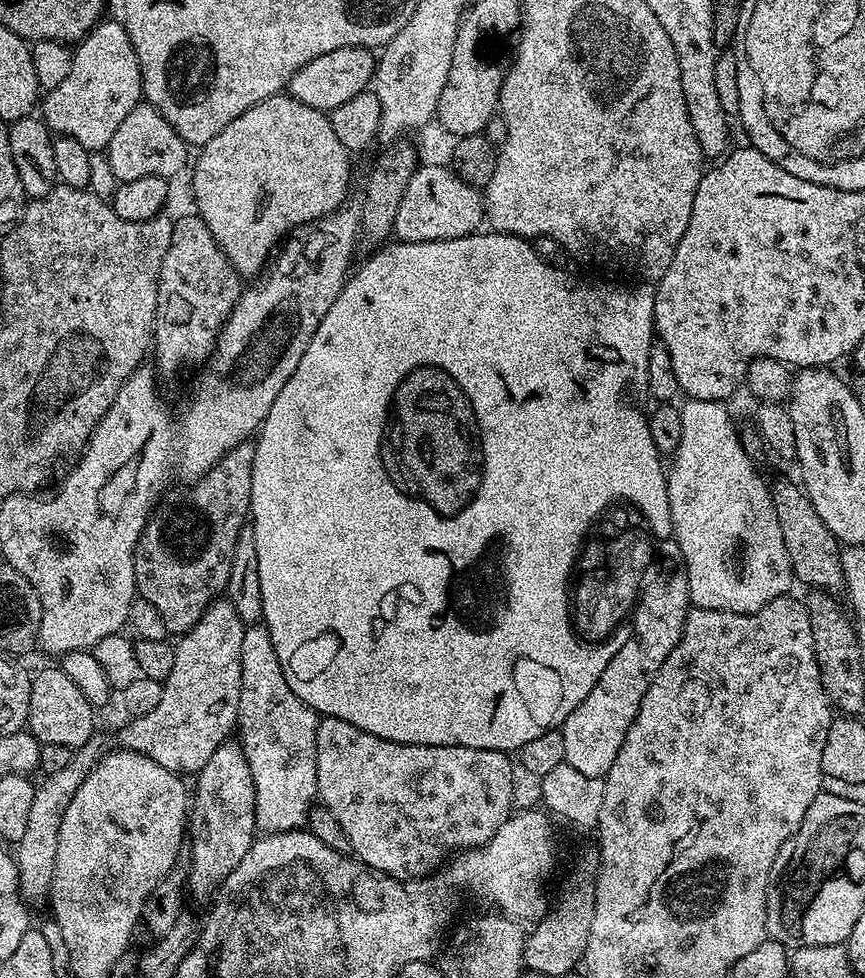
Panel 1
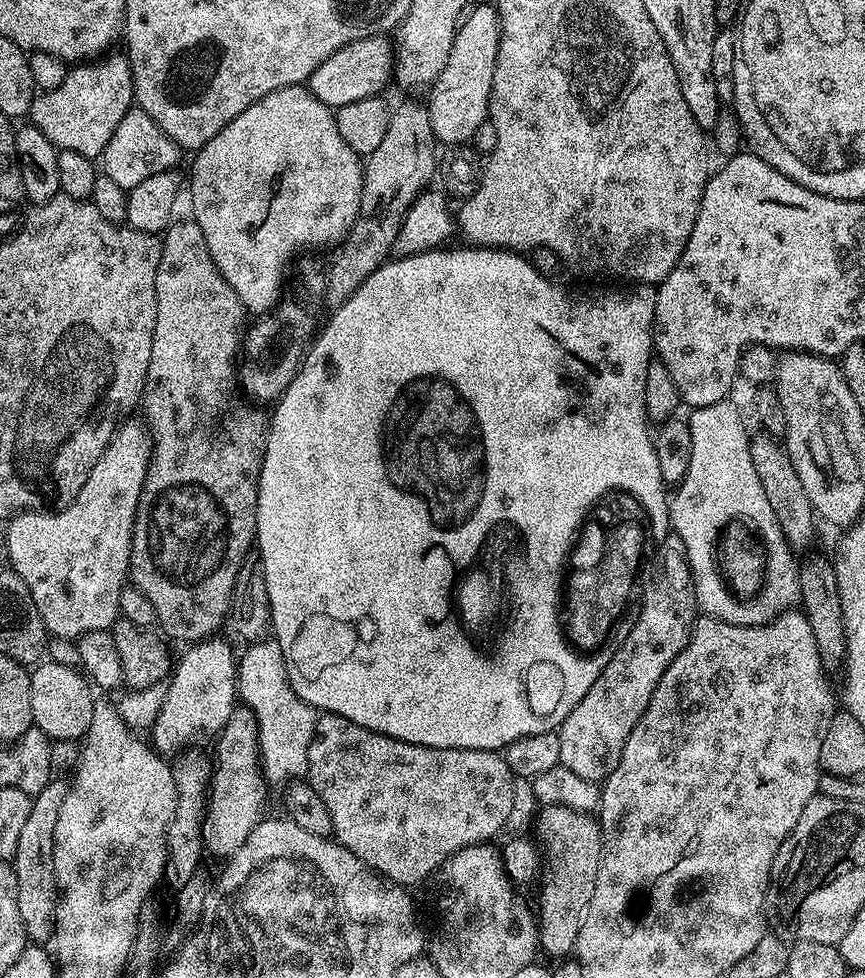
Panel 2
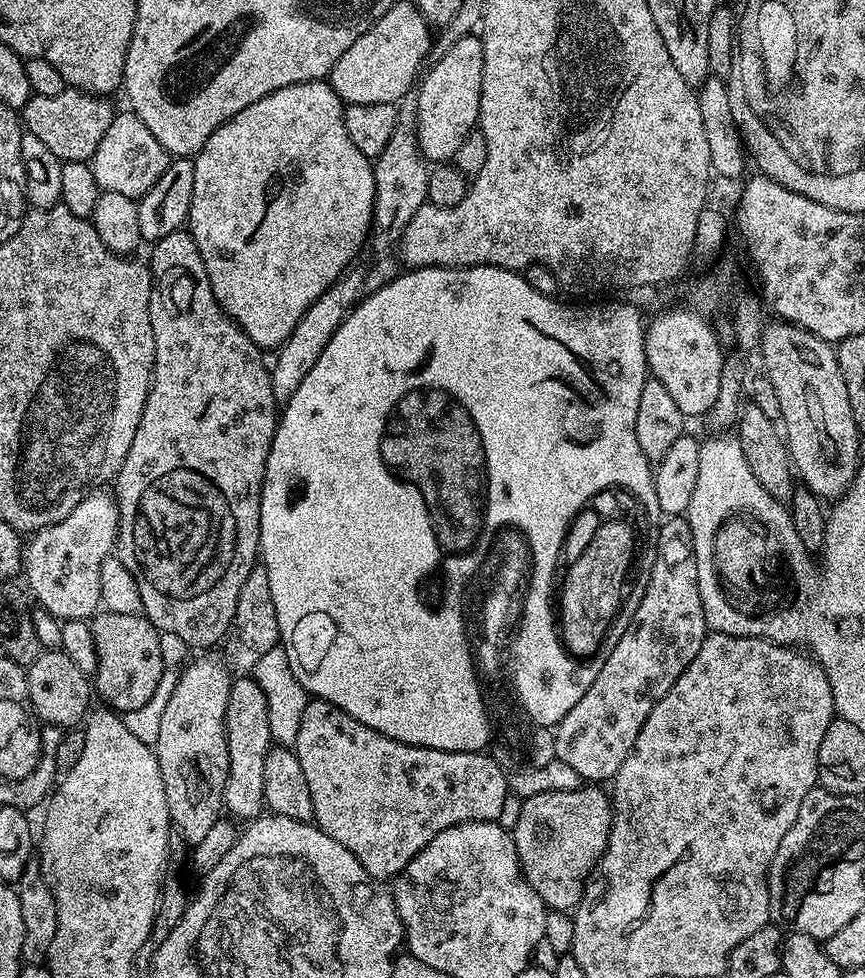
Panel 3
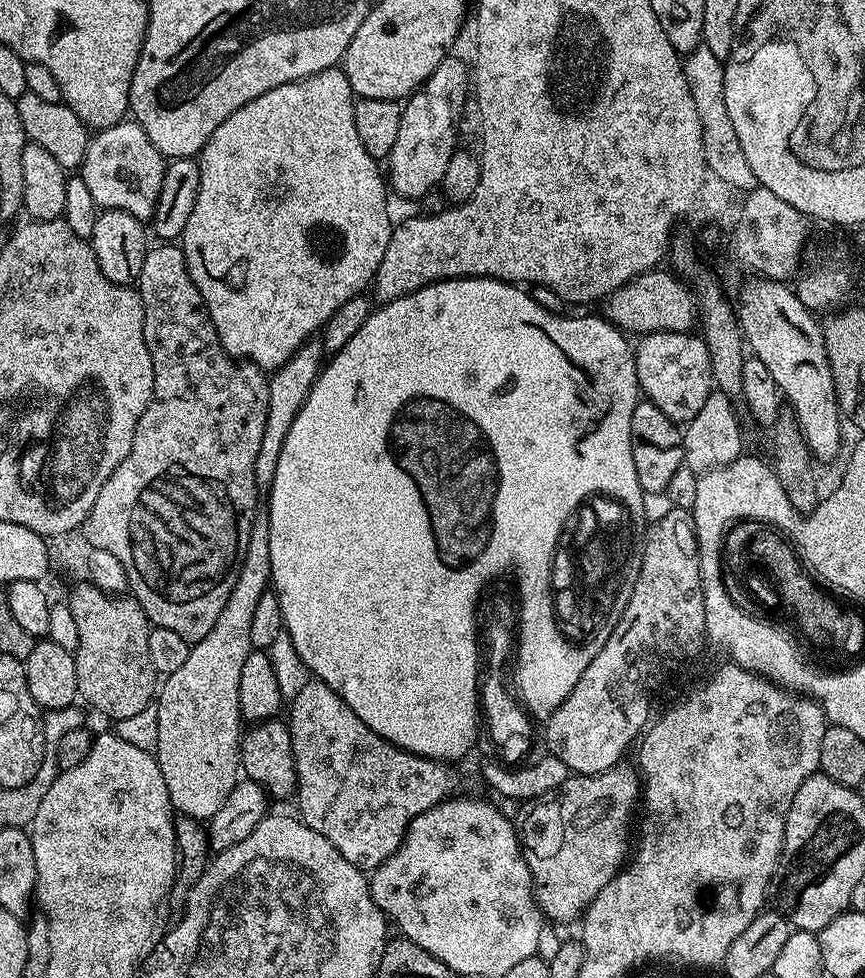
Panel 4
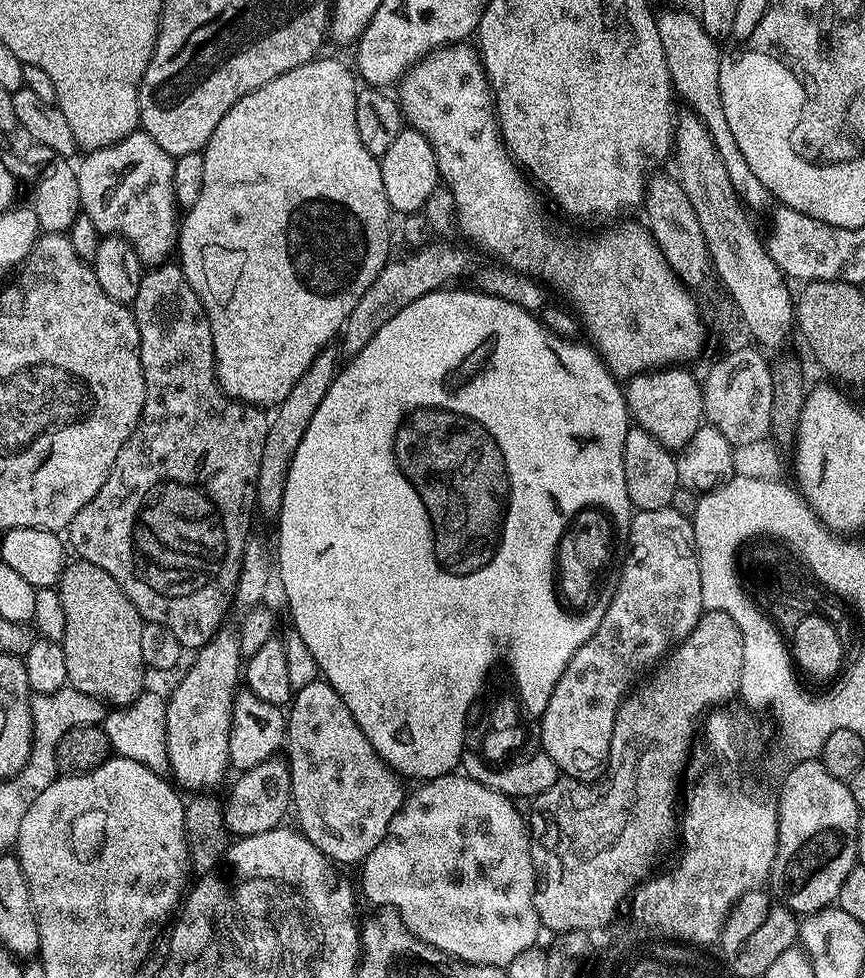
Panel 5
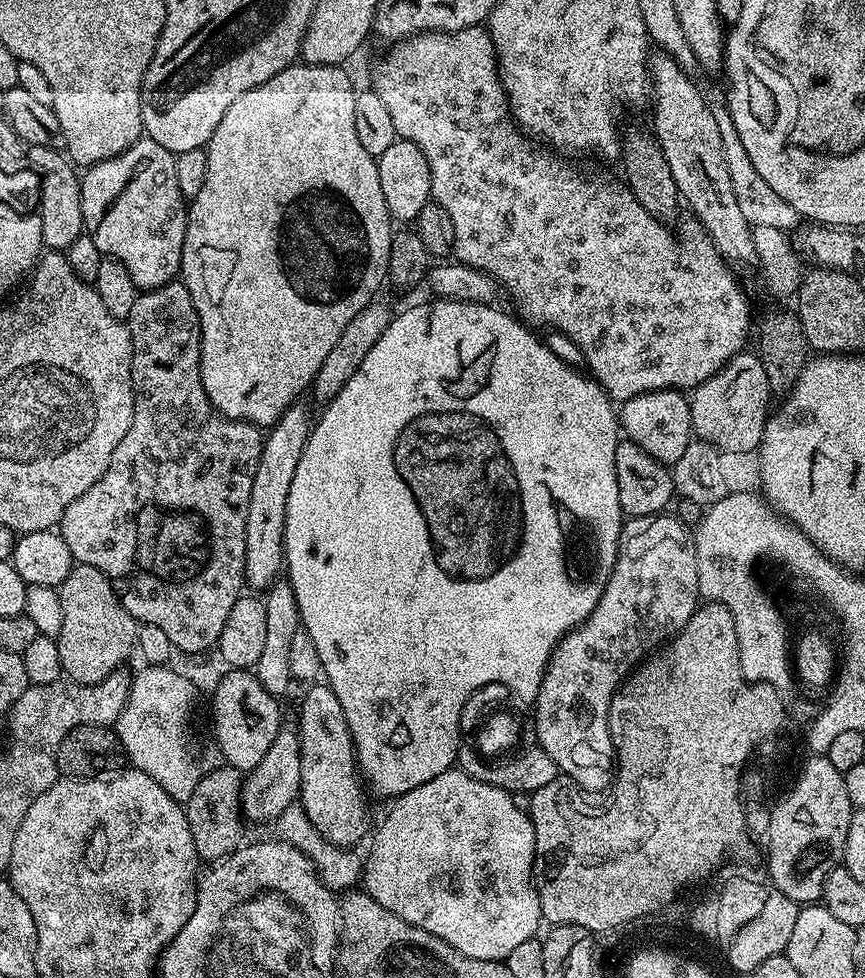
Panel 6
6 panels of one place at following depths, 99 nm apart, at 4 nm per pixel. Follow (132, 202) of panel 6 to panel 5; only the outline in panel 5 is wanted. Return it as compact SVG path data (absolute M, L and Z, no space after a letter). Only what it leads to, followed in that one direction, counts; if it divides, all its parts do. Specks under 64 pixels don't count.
M137 130L131 132L122 142L89 152L83 158L85 160L76 168L83 215L88 216L102 234L117 234L129 240L140 255L141 265L155 266L165 263L178 244L178 209L174 198L176 162L173 156L162 150L162 146L158 146L158 142L154 142L154 138L150 138L147 132Z

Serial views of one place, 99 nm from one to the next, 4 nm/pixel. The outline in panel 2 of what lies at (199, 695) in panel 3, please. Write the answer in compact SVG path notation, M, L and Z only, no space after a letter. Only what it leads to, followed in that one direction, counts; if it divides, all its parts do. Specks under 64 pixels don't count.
M192 752L189 756L184 756L172 773L176 779L176 809L172 815L172 820L168 824L168 863L170 871L167 873L166 880L172 883L173 889L186 886L190 878L202 866L200 860L206 856L204 846L204 814L208 806L208 794L210 781L212 779L213 765L204 756Z

